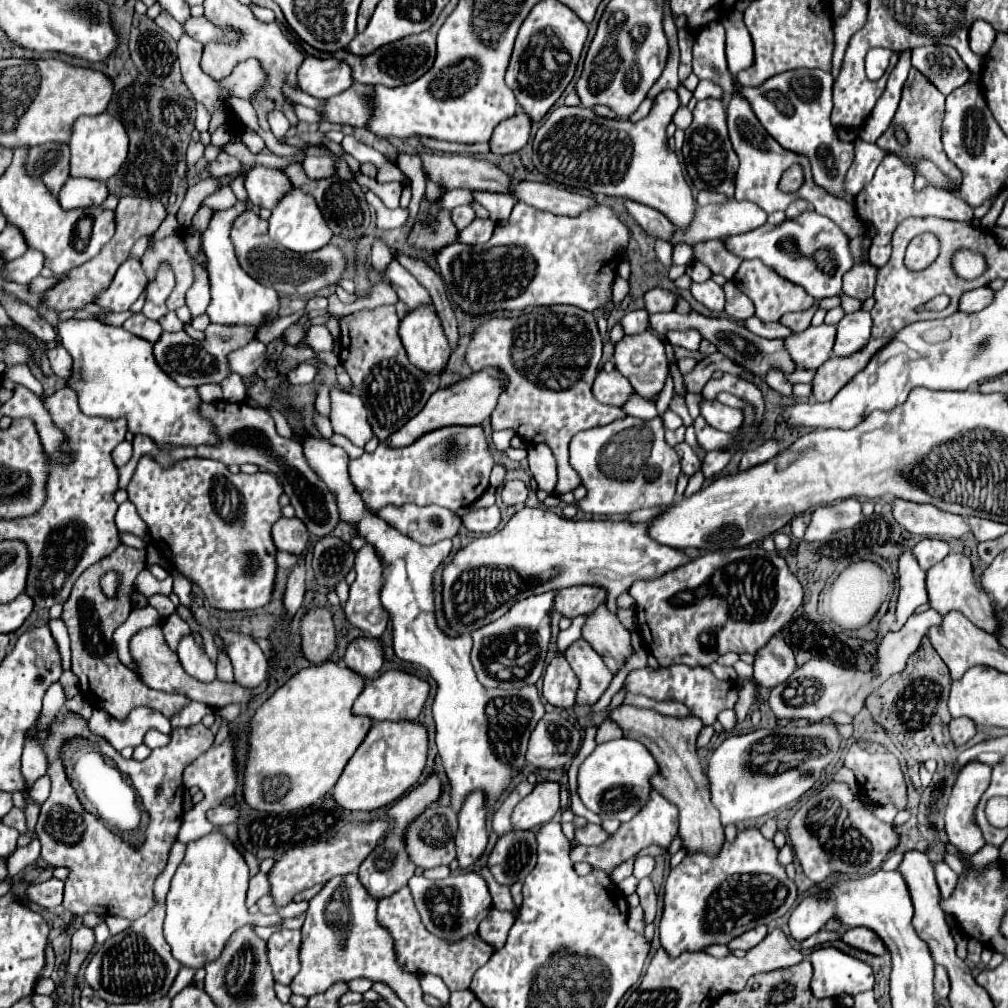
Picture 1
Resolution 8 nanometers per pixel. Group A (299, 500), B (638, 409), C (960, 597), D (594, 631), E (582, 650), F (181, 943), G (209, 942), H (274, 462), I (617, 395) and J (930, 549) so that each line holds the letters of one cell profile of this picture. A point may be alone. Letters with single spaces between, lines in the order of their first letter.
A H
B
C
D
E
F G
I
J

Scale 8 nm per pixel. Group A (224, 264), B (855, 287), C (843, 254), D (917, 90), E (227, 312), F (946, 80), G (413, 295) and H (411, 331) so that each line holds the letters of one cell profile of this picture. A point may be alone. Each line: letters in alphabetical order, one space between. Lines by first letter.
A E
B
C
D
F
G
H

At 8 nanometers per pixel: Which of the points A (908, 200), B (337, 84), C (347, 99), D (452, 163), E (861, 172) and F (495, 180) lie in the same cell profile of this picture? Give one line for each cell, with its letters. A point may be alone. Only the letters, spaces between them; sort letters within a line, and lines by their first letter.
A
B
C
D F
E

